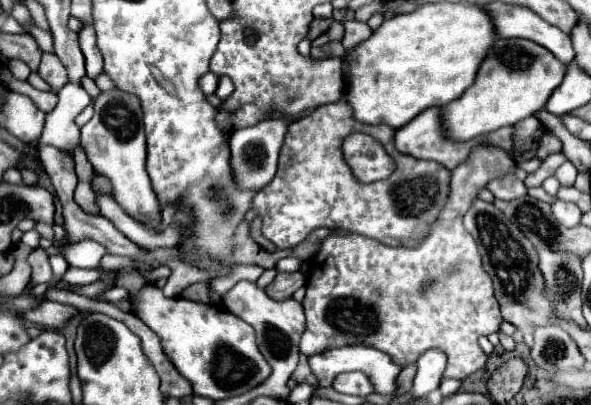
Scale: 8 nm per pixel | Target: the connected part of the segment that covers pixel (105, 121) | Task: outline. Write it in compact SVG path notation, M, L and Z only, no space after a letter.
M112 90L102 92L92 104L96 112L92 120L80 128L80 144L86 150L88 160L100 176L110 180L114 202L118 202L126 214L138 220L142 226L158 232L162 224L160 202L146 172L146 140L138 98L120 90Z

